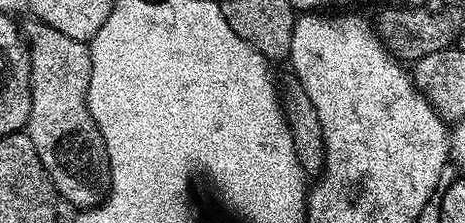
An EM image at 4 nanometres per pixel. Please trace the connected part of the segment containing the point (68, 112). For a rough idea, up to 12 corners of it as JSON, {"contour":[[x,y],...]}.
{"contour":[[25,23],[25,132],[57,196],[107,192],[89,44]]}

